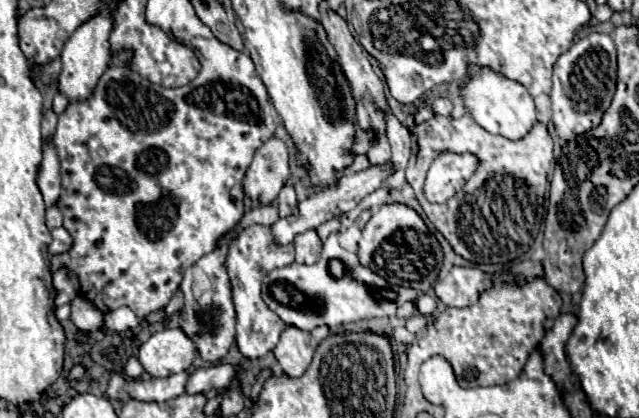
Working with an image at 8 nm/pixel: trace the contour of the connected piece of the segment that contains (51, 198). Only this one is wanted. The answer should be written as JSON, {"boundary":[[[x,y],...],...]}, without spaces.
{"boundary":[[[44,145],[44,159],[36,183],[44,197],[46,209],[52,207],[52,203],[56,203],[60,195],[60,163],[52,145]]]}

